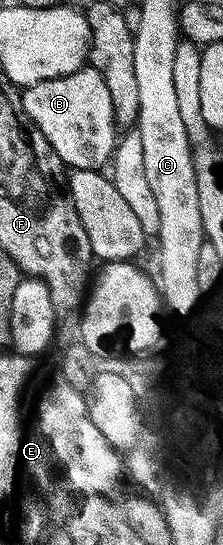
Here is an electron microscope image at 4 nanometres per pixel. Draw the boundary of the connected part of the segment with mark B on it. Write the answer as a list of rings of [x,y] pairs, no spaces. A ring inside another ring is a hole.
[[[86,64],[81,70],[71,74],[56,76],[50,80],[40,80],[36,84],[25,87],[20,97],[22,111],[28,115],[30,123],[41,132],[44,140],[48,140],[48,144],[52,144],[56,156],[60,156],[60,160],[66,163],[67,167],[76,170],[98,170],[105,162],[107,165],[111,161],[116,145],[112,98],[108,96],[108,88],[104,85],[104,76],[100,76],[100,72],[96,72],[93,66]]]

